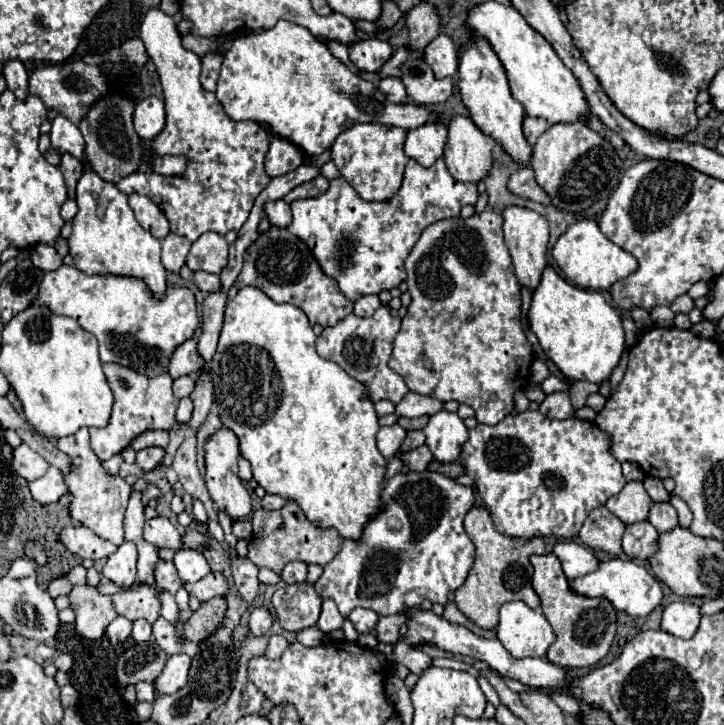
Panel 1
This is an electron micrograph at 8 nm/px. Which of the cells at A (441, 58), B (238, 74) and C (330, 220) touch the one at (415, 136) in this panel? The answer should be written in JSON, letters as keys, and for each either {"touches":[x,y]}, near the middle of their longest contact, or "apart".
{"A":"apart","B":{"touches":[423,123]},"C":{"touches":[423,165]}}

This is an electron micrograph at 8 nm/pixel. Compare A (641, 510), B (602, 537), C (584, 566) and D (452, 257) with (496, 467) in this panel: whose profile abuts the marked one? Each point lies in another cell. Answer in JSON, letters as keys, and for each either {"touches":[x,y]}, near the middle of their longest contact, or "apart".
{"A":{"touches":[615,493]},"B":{"touches":[586,518]},"C":{"touches":[568,538]},"D":{"touches":[498,422]}}

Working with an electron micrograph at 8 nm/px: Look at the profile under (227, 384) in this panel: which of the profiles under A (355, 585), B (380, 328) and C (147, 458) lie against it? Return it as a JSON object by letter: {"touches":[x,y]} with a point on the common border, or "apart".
{"A":{"touches":[372,518]},"B":{"touches":[351,376]},"C":"apart"}

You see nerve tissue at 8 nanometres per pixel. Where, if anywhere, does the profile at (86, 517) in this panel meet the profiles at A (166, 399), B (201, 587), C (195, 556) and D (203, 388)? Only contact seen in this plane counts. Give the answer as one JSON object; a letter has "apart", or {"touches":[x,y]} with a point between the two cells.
{"A":{"touches":[90,447]},"B":"apart","C":"apart","D":"apart"}

